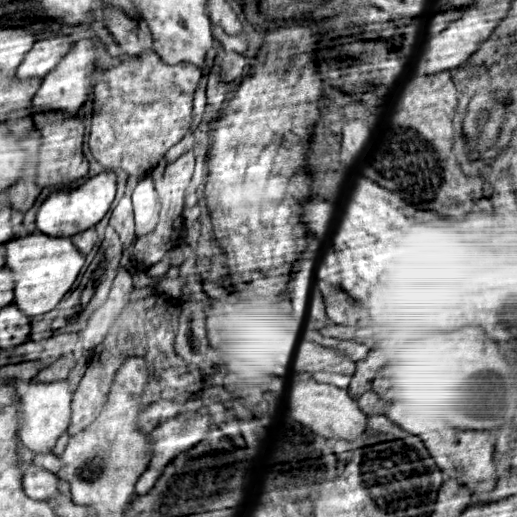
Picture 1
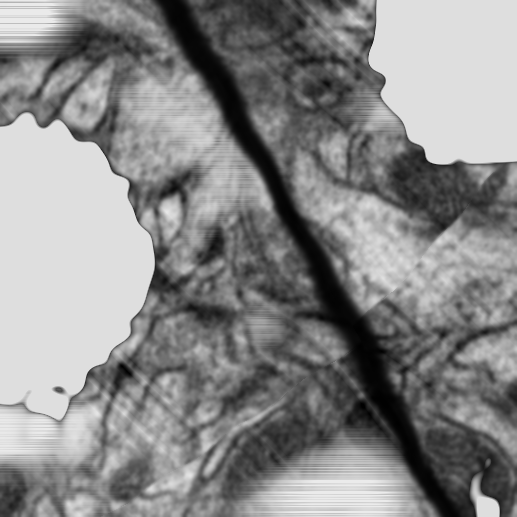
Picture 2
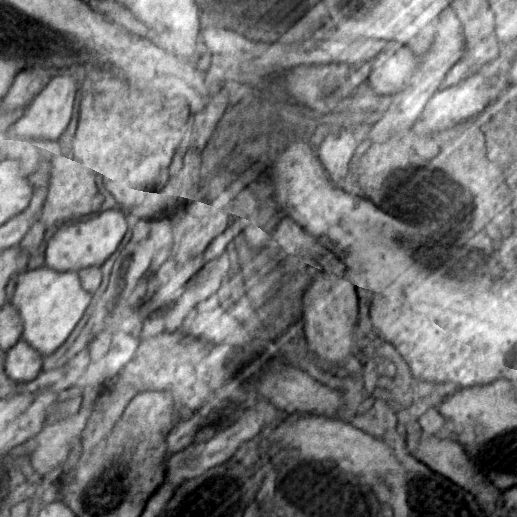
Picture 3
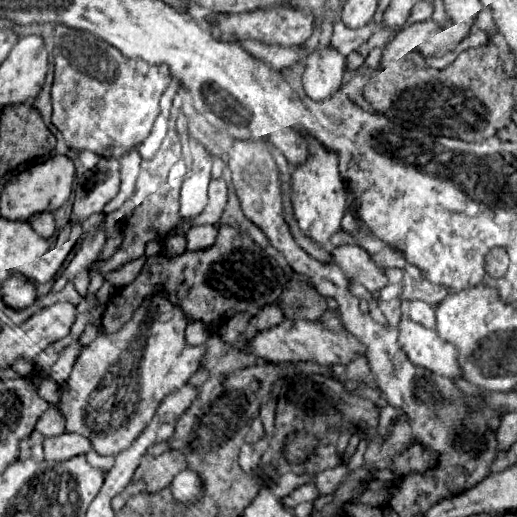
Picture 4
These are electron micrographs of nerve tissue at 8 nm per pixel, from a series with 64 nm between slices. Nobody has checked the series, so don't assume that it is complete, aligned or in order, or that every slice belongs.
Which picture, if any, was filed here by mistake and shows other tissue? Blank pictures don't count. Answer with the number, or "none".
none

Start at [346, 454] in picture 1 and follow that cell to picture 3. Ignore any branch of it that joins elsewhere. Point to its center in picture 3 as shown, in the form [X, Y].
[381, 487]

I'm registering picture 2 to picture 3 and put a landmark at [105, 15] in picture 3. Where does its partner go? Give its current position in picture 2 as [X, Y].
[143, 0]

